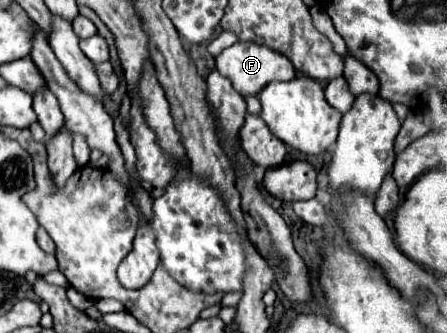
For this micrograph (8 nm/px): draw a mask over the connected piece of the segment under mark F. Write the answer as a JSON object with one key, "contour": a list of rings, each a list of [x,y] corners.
{"contour":[[[250,41],[248,43],[234,43],[232,47],[224,49],[216,57],[216,71],[222,73],[224,77],[228,77],[232,81],[232,87],[238,89],[238,93],[242,97],[258,95],[262,91],[262,87],[268,85],[270,81],[290,81],[296,77],[292,63],[284,55],[278,55],[278,51],[274,51],[274,49],[264,47],[264,45],[256,45]]]}

